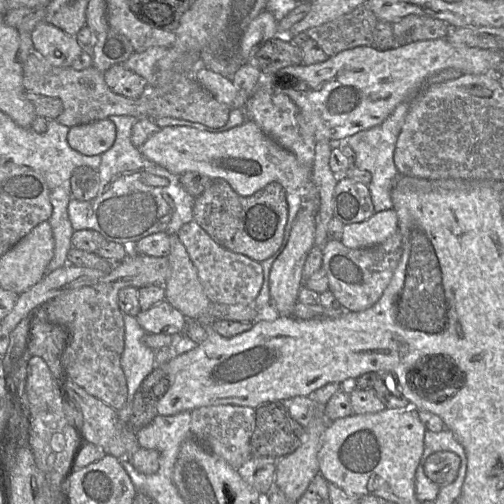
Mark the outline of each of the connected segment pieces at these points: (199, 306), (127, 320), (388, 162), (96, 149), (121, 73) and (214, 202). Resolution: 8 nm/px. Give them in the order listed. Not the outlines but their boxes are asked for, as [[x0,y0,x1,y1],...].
[[164,234,211,321],[121,314,155,403],[347,102,411,213],[67,119,116,156],[103,63,147,98],[193,179,288,262]]

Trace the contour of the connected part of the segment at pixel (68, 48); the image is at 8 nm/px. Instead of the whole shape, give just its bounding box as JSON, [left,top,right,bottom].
[31,22,82,67]

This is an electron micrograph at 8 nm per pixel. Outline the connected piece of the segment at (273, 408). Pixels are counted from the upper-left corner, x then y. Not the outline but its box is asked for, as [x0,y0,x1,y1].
[250,402,305,460]

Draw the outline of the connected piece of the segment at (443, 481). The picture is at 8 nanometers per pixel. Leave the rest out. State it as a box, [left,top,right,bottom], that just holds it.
[424,451,460,488]

